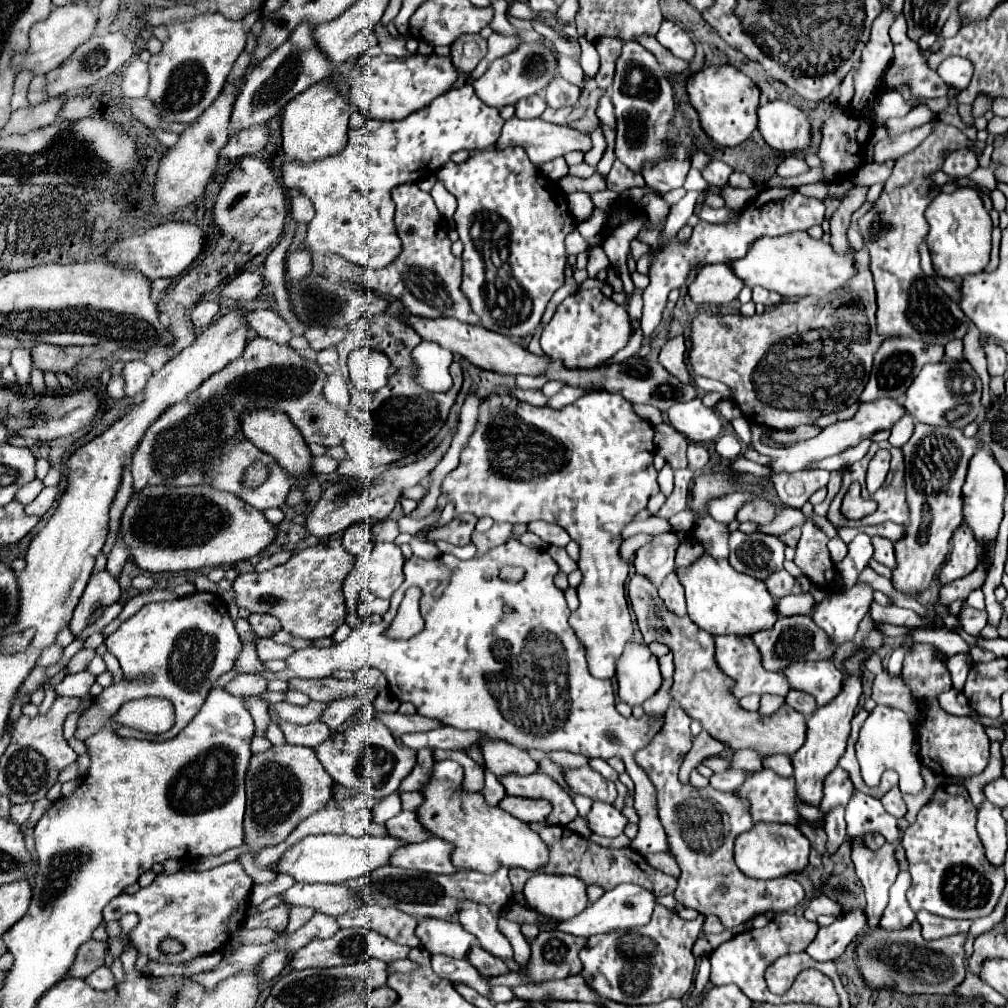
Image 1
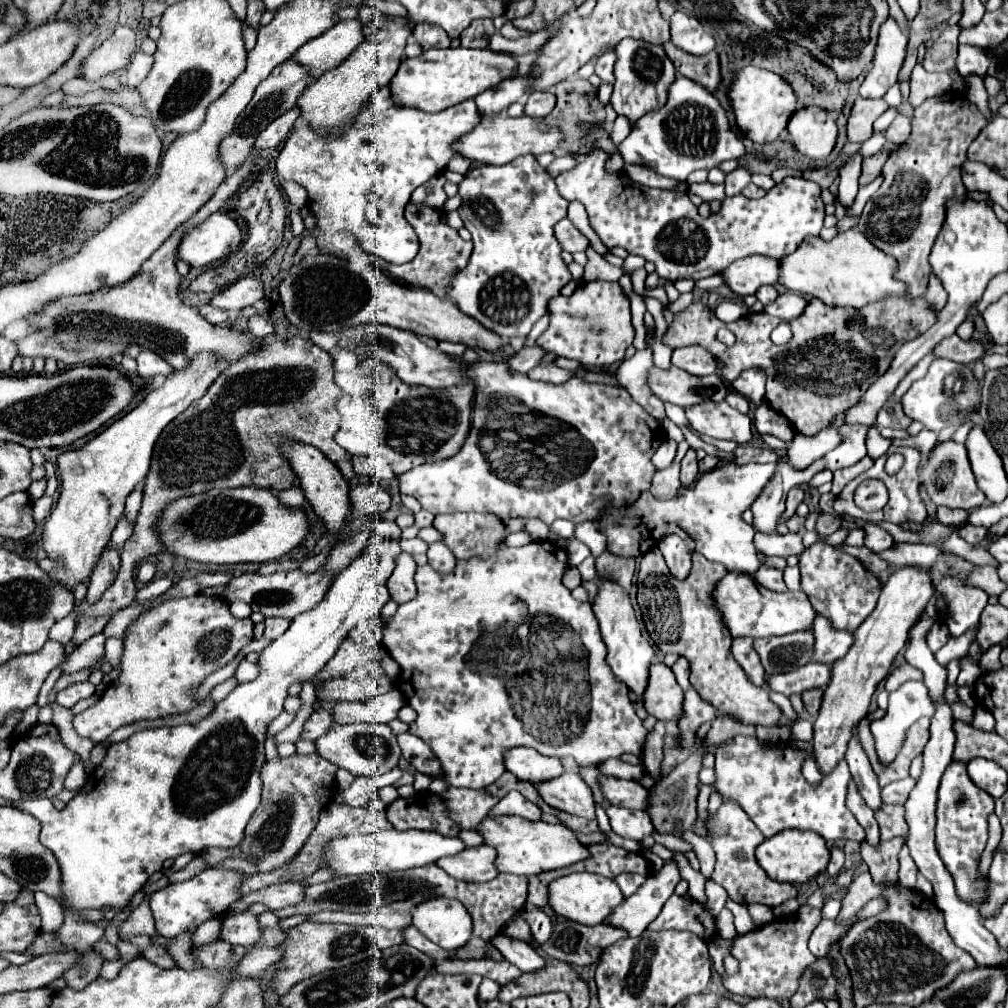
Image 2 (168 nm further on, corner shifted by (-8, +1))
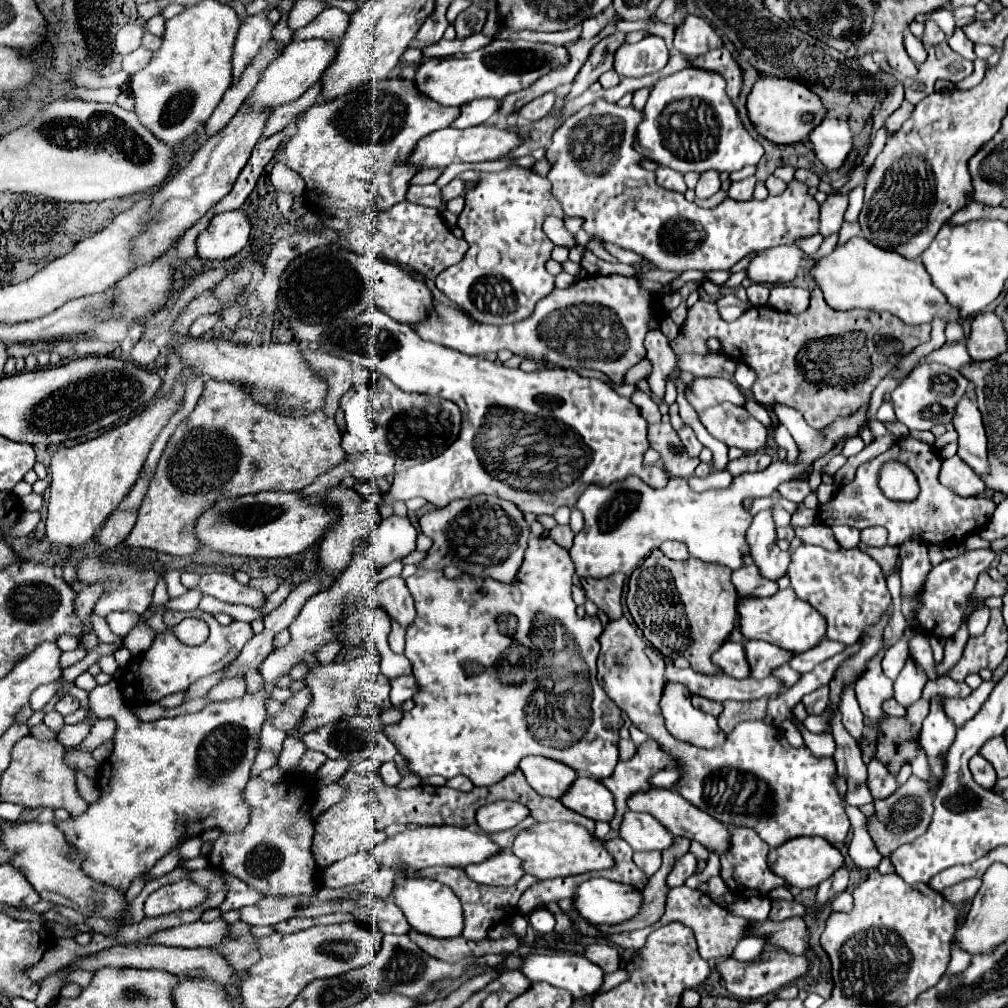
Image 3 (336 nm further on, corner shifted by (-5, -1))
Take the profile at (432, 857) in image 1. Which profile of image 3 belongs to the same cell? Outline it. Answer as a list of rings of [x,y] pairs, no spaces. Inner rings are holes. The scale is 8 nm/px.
[[[507,850],[499,852],[499,856],[491,856],[491,860],[485,860],[483,864],[469,864],[463,872],[477,884],[487,886],[511,886],[525,874],[521,870],[521,860]]]

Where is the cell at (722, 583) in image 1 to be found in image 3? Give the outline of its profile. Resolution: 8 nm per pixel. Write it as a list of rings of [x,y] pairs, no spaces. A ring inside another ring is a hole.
[[[791,588],[779,590],[777,594],[769,598],[743,596],[743,600],[737,602],[737,614],[739,614],[739,630],[743,638],[765,640],[783,650],[805,652],[807,648],[813,648],[825,636],[823,616],[819,616],[819,612],[809,602],[797,598],[797,594]]]

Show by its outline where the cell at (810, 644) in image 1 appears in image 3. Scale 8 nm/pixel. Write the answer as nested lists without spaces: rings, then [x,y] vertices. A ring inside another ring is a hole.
[[[757,640],[745,642],[745,654],[747,654],[747,662],[751,666],[753,678],[771,676],[775,668],[787,664],[787,660],[791,660],[791,656],[793,656],[793,652],[787,652],[787,650],[775,648],[773,644],[757,642]]]

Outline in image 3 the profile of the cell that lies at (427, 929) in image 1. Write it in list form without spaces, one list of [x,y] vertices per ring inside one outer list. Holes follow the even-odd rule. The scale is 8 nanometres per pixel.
[[[399,878],[395,886],[395,904],[405,914],[407,922],[419,934],[435,936],[435,938],[455,938],[463,932],[463,908],[453,890],[445,884],[421,878]]]

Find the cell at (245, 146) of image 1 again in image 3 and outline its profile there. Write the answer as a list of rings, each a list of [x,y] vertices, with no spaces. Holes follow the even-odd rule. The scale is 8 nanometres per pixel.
[[[319,82],[315,84],[315,86],[311,86],[301,98],[297,98],[297,100],[293,100],[293,102],[287,102],[287,104],[283,104],[283,106],[279,106],[279,108],[275,108],[273,112],[271,112],[271,116],[269,116],[269,120],[267,120],[267,126],[265,126],[265,130],[263,130],[263,138],[267,138],[267,136],[273,136],[275,132],[281,132],[293,118],[297,118],[297,116],[301,116],[305,110],[309,110],[313,104],[315,104],[315,100],[317,100],[317,96],[319,96]]]

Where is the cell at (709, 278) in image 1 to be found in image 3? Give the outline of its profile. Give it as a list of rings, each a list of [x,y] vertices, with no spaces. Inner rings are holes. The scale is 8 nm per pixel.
[[[797,246],[769,248],[757,254],[745,268],[747,278],[759,284],[787,284],[795,278],[805,254]]]

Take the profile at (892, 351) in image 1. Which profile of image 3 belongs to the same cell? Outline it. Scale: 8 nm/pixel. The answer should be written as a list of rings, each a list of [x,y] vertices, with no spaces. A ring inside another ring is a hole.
[[[983,312],[973,320],[971,336],[965,342],[971,360],[991,360],[1007,350],[1007,336],[1003,322],[991,314]]]

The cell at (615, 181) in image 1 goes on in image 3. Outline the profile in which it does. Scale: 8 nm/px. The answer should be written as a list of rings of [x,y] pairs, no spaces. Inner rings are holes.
[[[657,168],[655,176],[657,176],[657,184],[667,188],[667,190],[677,190],[677,192],[685,192],[687,190],[687,186],[683,182],[683,176],[679,172],[675,172],[675,170]]]

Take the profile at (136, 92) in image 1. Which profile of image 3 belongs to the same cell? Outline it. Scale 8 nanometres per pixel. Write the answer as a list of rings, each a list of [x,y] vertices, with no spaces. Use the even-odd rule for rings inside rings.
[[[137,48],[135,52],[131,52],[131,54],[127,54],[127,56],[123,58],[123,70],[125,70],[129,76],[133,76],[135,72],[143,70],[143,68],[149,64],[149,60],[151,60],[151,52],[145,50],[145,48]]]

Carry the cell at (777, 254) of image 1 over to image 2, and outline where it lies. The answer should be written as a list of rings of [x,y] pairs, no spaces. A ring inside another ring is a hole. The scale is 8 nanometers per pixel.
[[[856,228],[838,234],[830,242],[824,242],[822,238],[806,238],[806,242],[798,246],[798,250],[788,254],[780,262],[780,284],[784,288],[792,292],[802,292],[804,296],[822,298],[826,306],[862,308],[882,298],[906,298],[908,294],[908,286],[894,278],[898,266],[896,260],[888,254],[882,254],[882,250],[872,246],[872,242],[866,240],[866,236]]]

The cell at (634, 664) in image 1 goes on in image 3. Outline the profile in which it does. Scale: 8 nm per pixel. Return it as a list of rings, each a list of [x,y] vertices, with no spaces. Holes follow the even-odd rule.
[[[667,682],[659,706],[665,718],[665,728],[675,738],[697,748],[717,748],[725,742],[725,732],[717,726],[717,718],[693,708],[691,694],[683,684]]]

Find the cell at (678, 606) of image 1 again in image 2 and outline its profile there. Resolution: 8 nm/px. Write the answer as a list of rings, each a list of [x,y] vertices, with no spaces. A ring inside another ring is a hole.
[[[668,536],[658,544],[660,552],[664,554],[664,560],[670,568],[670,572],[676,578],[686,578],[686,574],[690,572],[692,566],[692,554],[690,550],[686,550],[686,544],[678,538],[678,536]]]

